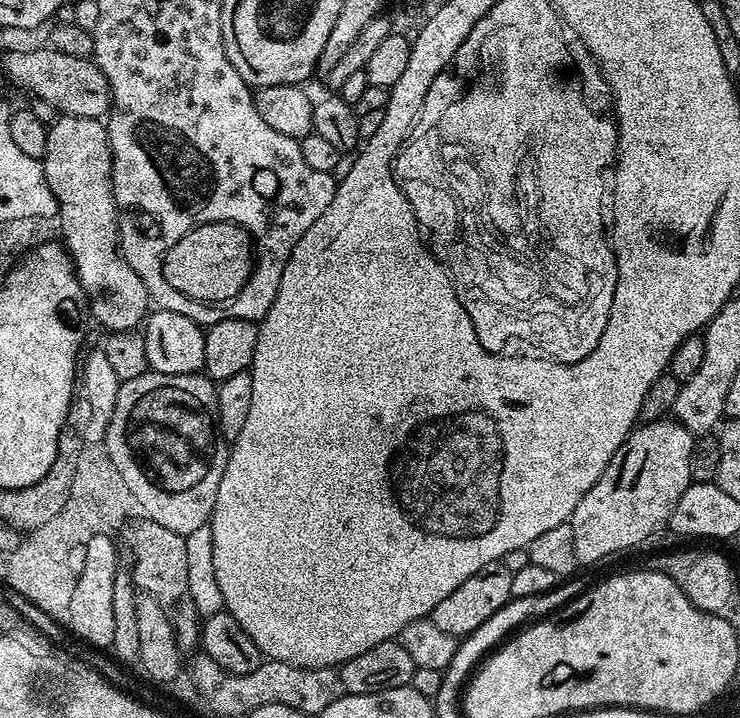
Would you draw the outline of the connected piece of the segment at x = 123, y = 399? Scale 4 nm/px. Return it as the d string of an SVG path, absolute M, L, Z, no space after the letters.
M144 370L141 376L132 376L121 383L116 401L114 402L114 418L110 418L108 433L104 435L102 445L108 451L110 461L118 468L124 481L130 486L131 493L137 499L139 511L147 519L158 522L158 526L166 526L166 530L174 530L179 536L189 536L194 530L205 527L211 521L214 510L214 498L218 494L218 482L222 482L222 474L226 470L226 462L230 451L229 445L218 435L216 411L218 410L218 398L216 397L217 385L209 380L207 375L191 372L190 374L162 374Z

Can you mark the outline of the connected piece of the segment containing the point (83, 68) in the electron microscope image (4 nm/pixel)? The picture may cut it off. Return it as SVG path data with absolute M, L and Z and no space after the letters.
M45 46L34 50L12 50L5 56L2 66L12 83L31 90L33 97L49 102L57 113L95 120L109 115L112 91L108 89L106 74L102 74L95 59L74 58L71 54L62 54L54 47Z

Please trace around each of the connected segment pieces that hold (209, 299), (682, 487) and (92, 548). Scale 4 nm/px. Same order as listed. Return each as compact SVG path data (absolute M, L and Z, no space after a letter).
M215 220L209 224L199 224L197 228L191 228L186 235L178 238L174 246L164 259L164 273L166 282L174 286L182 294L186 294L192 300L200 300L203 304L223 305L235 298L238 290L247 282L252 275L254 267L254 241L248 231L241 224L233 224L226 220Z
M675 418L644 422L632 429L622 446L618 446L614 458L610 458L606 470L602 470L602 478L590 486L572 512L570 523L574 530L574 554L578 554L578 565L596 564L615 552L624 552L667 525L674 506L678 506L678 498L682 498L689 484L693 483L690 474L693 443L693 433L686 431Z
M102 531L94 534L86 546L86 570L77 578L74 594L70 600L67 626L72 627L76 636L81 636L88 644L93 644L96 650L109 647L114 638L114 578L118 571L116 565L116 544L109 533Z

